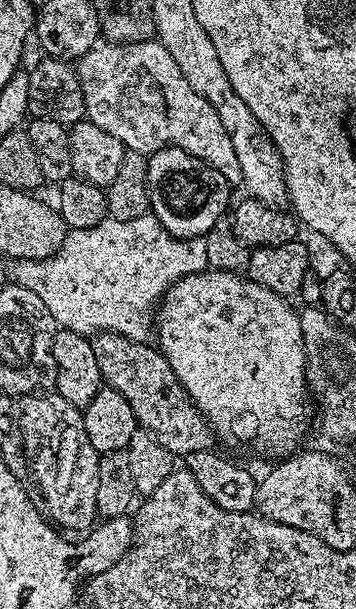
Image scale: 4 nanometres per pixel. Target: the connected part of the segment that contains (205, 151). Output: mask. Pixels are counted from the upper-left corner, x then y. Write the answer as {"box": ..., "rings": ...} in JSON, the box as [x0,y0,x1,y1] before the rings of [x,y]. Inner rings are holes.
{"box":[76,38,242,183],"rings":[[[157,38],[96,46],[77,60],[76,70],[84,93],[85,118],[100,125],[104,133],[112,133],[126,148],[153,153],[165,147],[182,147],[221,173],[227,183],[242,183],[236,149],[232,149],[216,109],[188,85],[180,65]]]}

